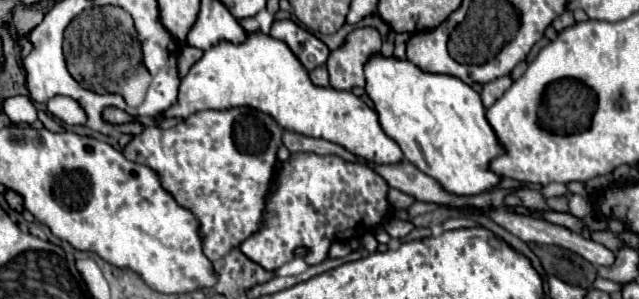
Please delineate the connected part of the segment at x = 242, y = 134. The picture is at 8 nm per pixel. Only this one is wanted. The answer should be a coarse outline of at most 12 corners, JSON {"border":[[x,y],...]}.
{"border":[[238,106],[148,128],[160,174],[220,260],[264,226],[282,128]]}

